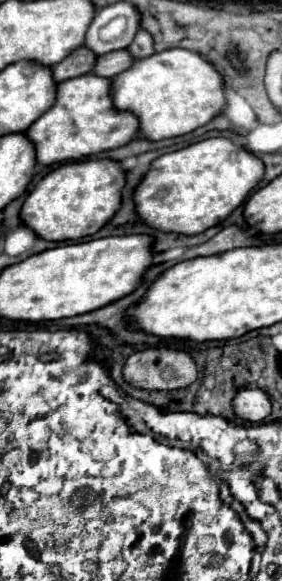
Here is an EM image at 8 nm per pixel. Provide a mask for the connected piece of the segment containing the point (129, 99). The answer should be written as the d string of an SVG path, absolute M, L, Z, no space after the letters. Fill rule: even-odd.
M166 49L138 59L128 71L116 75L112 83L114 107L138 115L142 137L152 141L186 135L218 117L226 105L222 75L212 63L188 49Z

